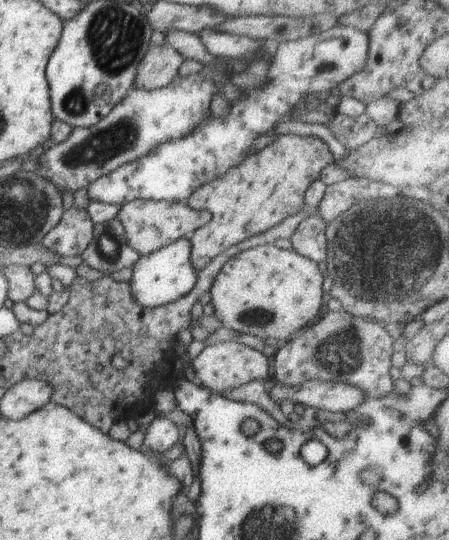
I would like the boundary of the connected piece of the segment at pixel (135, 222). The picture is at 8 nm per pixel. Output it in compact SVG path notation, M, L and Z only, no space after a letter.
M132 200L121 207L118 218L124 224L129 244L140 255L156 252L180 238L191 234L204 226L209 220L208 210L197 210L184 202L160 202L160 200Z

